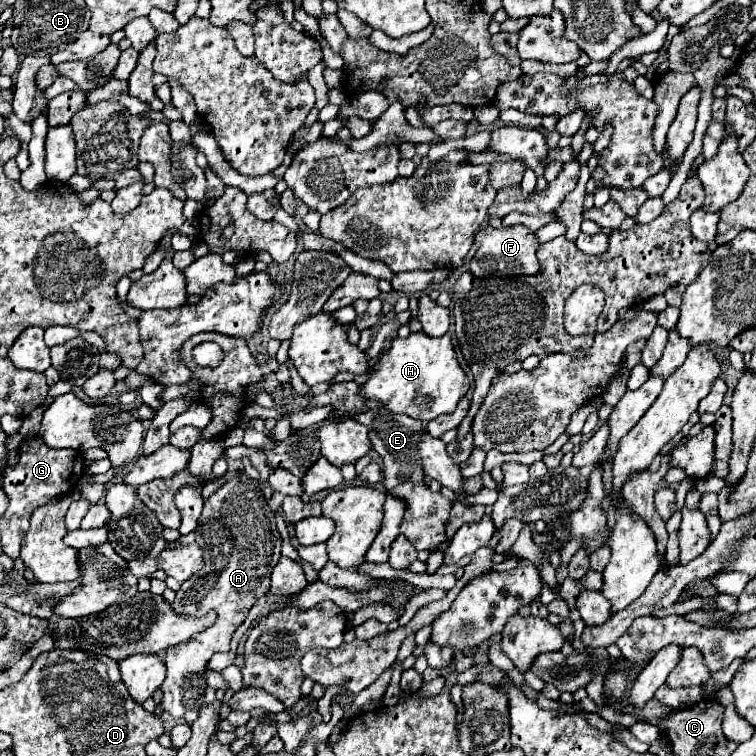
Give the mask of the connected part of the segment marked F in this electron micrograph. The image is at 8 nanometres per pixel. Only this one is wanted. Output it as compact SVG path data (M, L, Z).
M486 225L476 233L476 245L478 251L470 263L470 271L476 277L502 277L502 275L536 275L540 273L540 261L536 257L536 249L540 241L536 239L536 233L522 227L490 227Z

